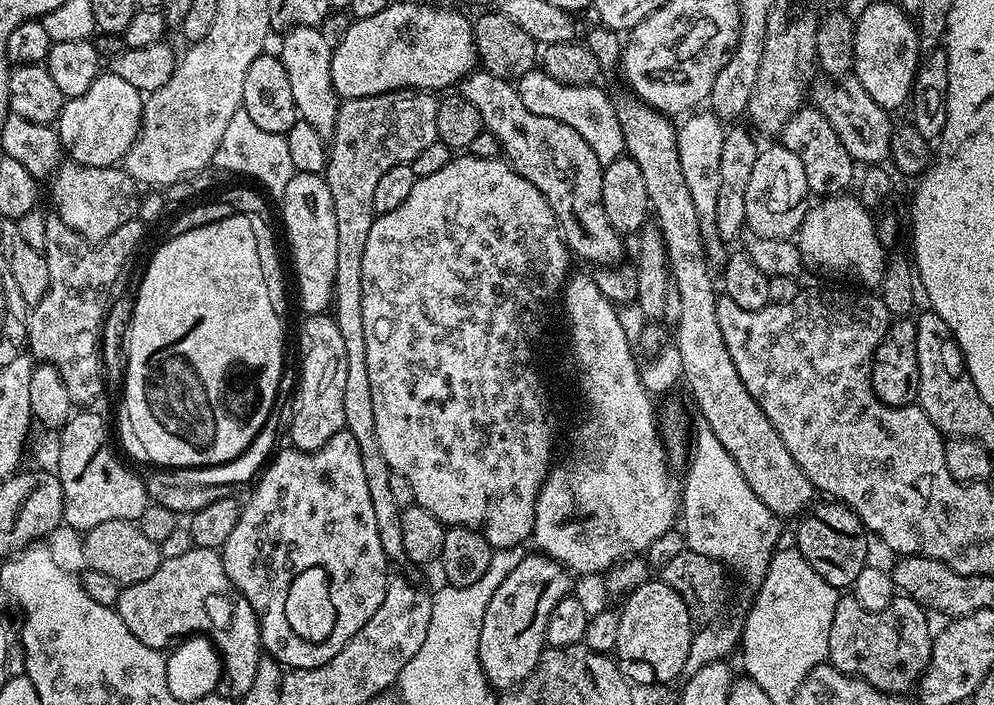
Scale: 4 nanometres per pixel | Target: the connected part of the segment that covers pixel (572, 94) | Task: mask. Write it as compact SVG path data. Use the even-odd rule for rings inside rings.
M543 70L527 72L525 76L520 77L516 84L518 94L525 100L524 105L526 110L530 110L530 114L540 112L542 118L554 118L558 122L566 122L574 130L581 130L582 128L580 116L576 113L580 108L579 100L588 100L589 106L596 108L597 118L608 120L608 124L592 124L589 128L583 129L586 142L590 142L594 154L598 154L600 163L606 165L610 161L618 159L619 156L625 155L624 139L622 138L622 126L618 126L615 103L611 99L607 100L603 90L596 87L592 84L570 86L566 82L558 82L558 78L550 78L550 74L546 74Z

